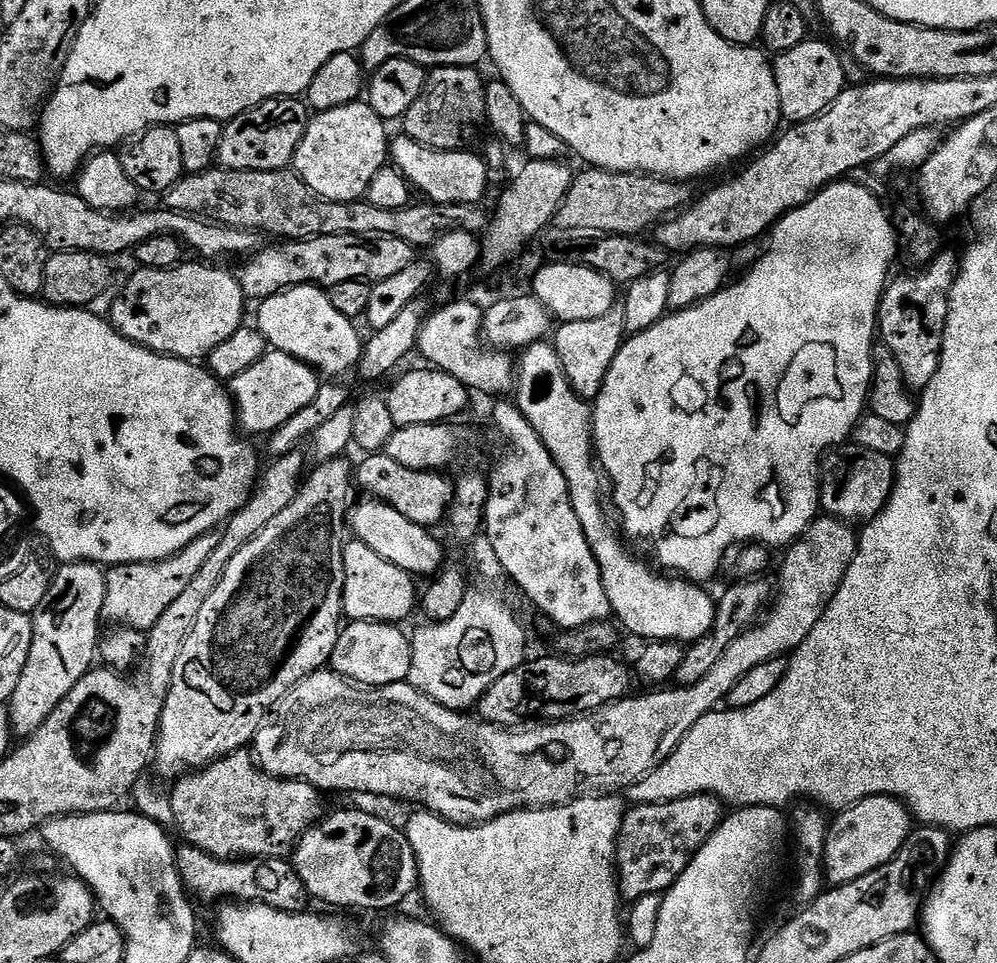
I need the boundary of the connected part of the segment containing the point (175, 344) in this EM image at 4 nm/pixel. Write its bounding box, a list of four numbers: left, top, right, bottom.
[114,262,246,362]

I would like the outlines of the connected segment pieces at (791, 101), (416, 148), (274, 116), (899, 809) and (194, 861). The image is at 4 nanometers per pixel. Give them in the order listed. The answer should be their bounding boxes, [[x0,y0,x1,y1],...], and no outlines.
[[772,39,845,125],[390,135,490,204],[216,96,310,172],[824,796,912,885],[176,846,310,912]]

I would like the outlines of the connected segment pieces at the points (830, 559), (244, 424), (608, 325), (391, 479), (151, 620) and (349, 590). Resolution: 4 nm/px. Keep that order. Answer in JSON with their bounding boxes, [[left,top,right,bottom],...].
[[254,514,858,826],[230,350,321,434],[554,310,626,401],[354,454,450,529],[102,530,220,633],[342,538,418,625]]

